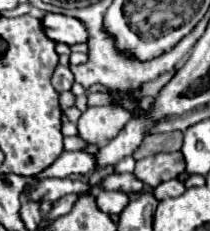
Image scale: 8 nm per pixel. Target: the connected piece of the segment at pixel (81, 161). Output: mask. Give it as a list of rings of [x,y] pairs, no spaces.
[[[63,151],[59,159],[47,167],[43,173],[37,177],[71,177],[71,175],[91,175],[97,171],[97,161],[95,155],[85,153],[85,151]]]

